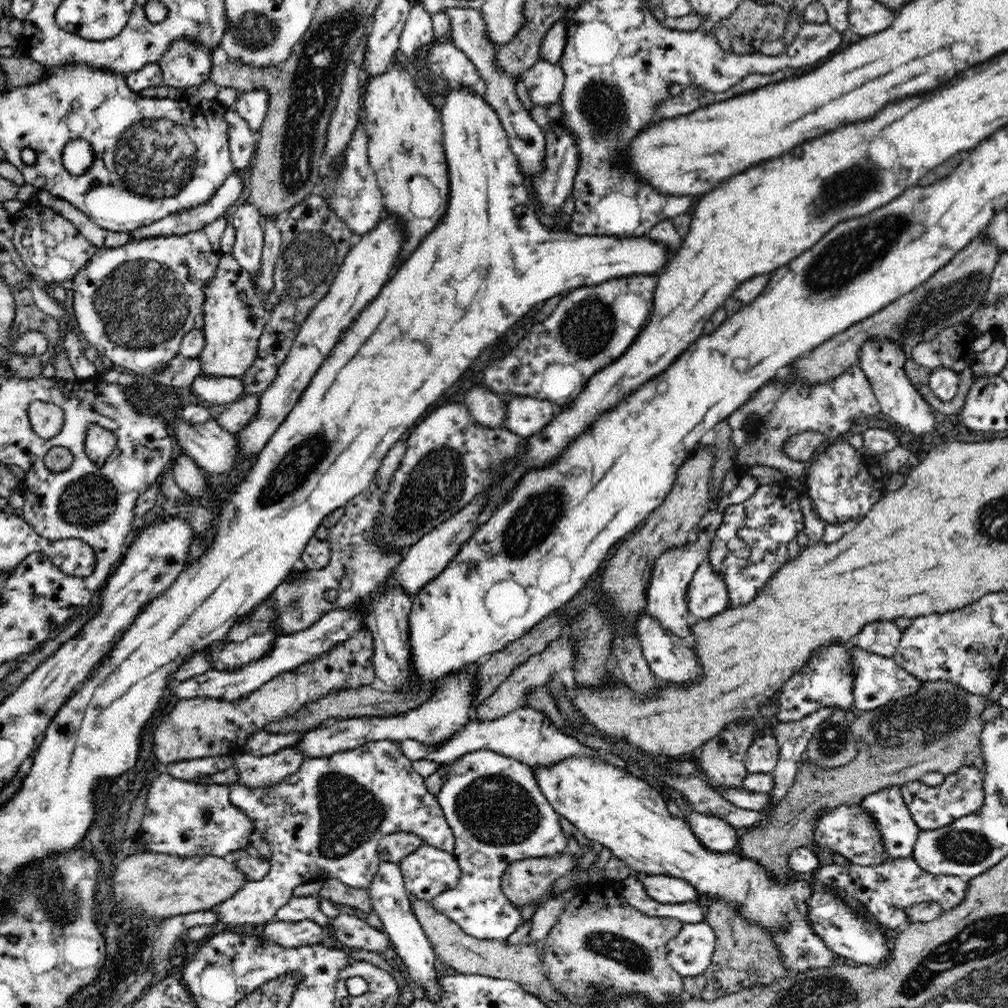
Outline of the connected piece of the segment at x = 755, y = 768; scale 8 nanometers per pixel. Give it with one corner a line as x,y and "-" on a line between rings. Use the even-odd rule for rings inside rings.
770,735
754,738
744,760
750,774
771,773
779,761
779,743

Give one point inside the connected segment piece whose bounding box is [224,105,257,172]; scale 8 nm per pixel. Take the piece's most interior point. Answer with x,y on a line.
242,143

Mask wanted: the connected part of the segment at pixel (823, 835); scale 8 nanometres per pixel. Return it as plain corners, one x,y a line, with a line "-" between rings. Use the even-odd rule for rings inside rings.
842,804
816,820
813,838
821,848
847,858
857,866
880,866
889,860
881,842
881,832
877,829
873,818
861,807
861,804

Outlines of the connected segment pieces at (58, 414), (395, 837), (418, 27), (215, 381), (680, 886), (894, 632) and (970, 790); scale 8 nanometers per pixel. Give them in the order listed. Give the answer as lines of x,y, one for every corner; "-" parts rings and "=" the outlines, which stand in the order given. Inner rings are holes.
32,402
28,417
34,433
46,441
55,437
64,426
64,411
51,403
=
411,832
386,834
378,845
379,860
398,865
403,858
412,854
422,844
424,844
423,838
=
421,4
413,5
400,35
400,52
412,60
417,52
435,39
432,14
424,10
=
200,375
193,380
192,388
196,395
213,406
229,407
242,399
244,394
244,385
240,377
=
637,874
638,881
644,885
646,894
661,904
684,904
700,900
697,891
682,878
662,874
=
876,621
866,624
852,642
866,651
890,658
894,656
900,638
902,631
894,621
=
964,766
954,774
945,775
941,785
932,787
922,781
904,783
901,787
902,798
919,830
938,830
972,814
982,806
985,794
983,791
983,772
975,766

